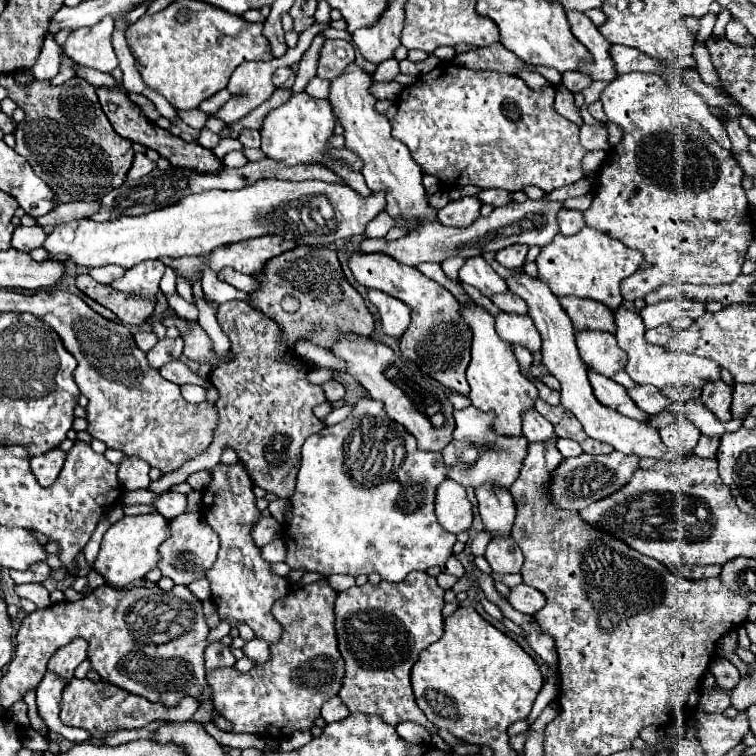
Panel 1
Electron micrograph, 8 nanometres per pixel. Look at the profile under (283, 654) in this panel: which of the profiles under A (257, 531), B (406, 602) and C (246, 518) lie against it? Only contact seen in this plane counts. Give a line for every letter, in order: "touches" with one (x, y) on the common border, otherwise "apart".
A: apart
B: touches (338, 643)
C: touches (276, 619)

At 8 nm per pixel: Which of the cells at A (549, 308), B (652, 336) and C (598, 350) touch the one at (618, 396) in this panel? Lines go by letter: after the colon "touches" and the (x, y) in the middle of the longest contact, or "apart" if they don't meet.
A: touches (609, 406)
B: apart
C: touches (599, 372)

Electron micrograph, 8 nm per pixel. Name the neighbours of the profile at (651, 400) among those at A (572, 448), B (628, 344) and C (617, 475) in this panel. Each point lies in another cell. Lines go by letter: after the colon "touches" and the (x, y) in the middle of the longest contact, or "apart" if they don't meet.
A: apart
B: touches (649, 384)
C: apart

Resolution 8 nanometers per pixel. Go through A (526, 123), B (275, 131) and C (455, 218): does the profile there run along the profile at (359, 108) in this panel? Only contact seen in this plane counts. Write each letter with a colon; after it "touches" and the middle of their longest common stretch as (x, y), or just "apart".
A: touches (406, 147)
B: touches (357, 155)
C: touches (437, 218)

